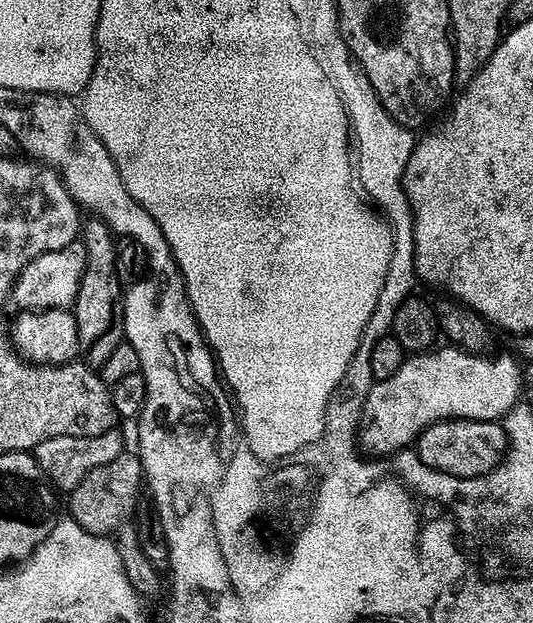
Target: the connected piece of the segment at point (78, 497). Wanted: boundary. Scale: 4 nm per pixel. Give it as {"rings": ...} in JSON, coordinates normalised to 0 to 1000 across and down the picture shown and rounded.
{"rings":[[[235,724],[191,750],[176,750],[143,785],[133,787],[135,823],[133,835],[144,836],[154,848],[171,856],[210,859],[235,848],[263,804],[263,778],[272,777],[270,750],[261,732],[244,730]]]}

